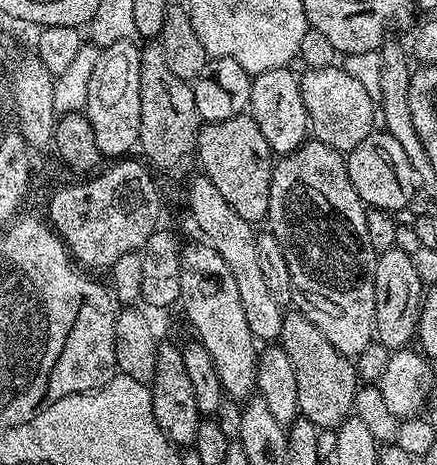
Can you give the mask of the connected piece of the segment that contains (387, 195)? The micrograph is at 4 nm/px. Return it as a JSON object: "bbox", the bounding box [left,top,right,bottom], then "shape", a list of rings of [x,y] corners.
{"bbox":[345,130,415,214],"shape":[[[374,130],[347,153],[345,162],[347,174],[351,178],[351,186],[359,194],[359,198],[369,208],[378,208],[392,214],[400,207],[407,207],[414,203],[413,188],[415,177],[411,170],[411,162],[407,162],[407,154],[403,154],[403,146],[391,138],[391,134],[384,130]]]}

